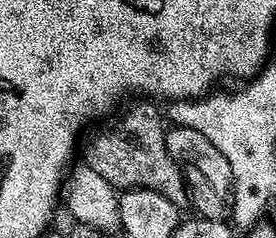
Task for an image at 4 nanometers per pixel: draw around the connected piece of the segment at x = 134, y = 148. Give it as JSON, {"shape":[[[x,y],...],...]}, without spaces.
{"shape":[[[136,101],[133,107],[125,106],[119,112],[120,120],[113,131],[100,131],[89,141],[83,162],[121,192],[131,191],[134,187],[150,189],[162,193],[166,201],[174,201],[176,207],[183,208],[190,199],[188,183],[166,149],[166,123],[161,108],[159,111],[152,103],[155,102]]]}

